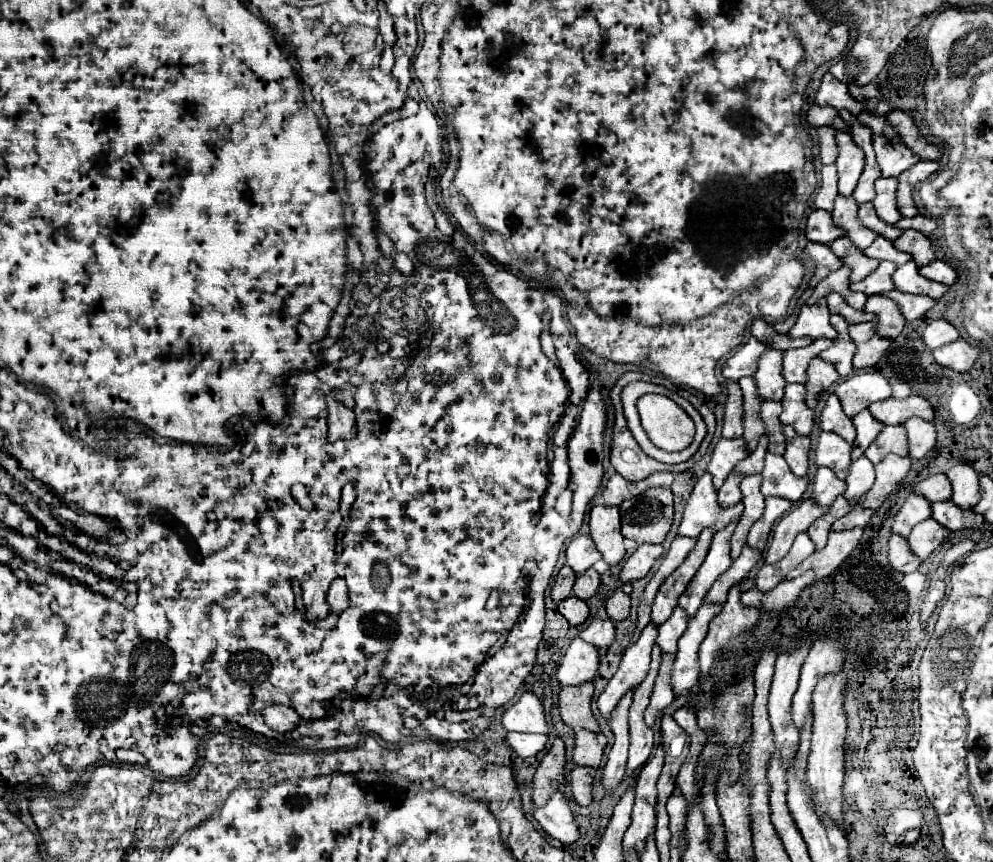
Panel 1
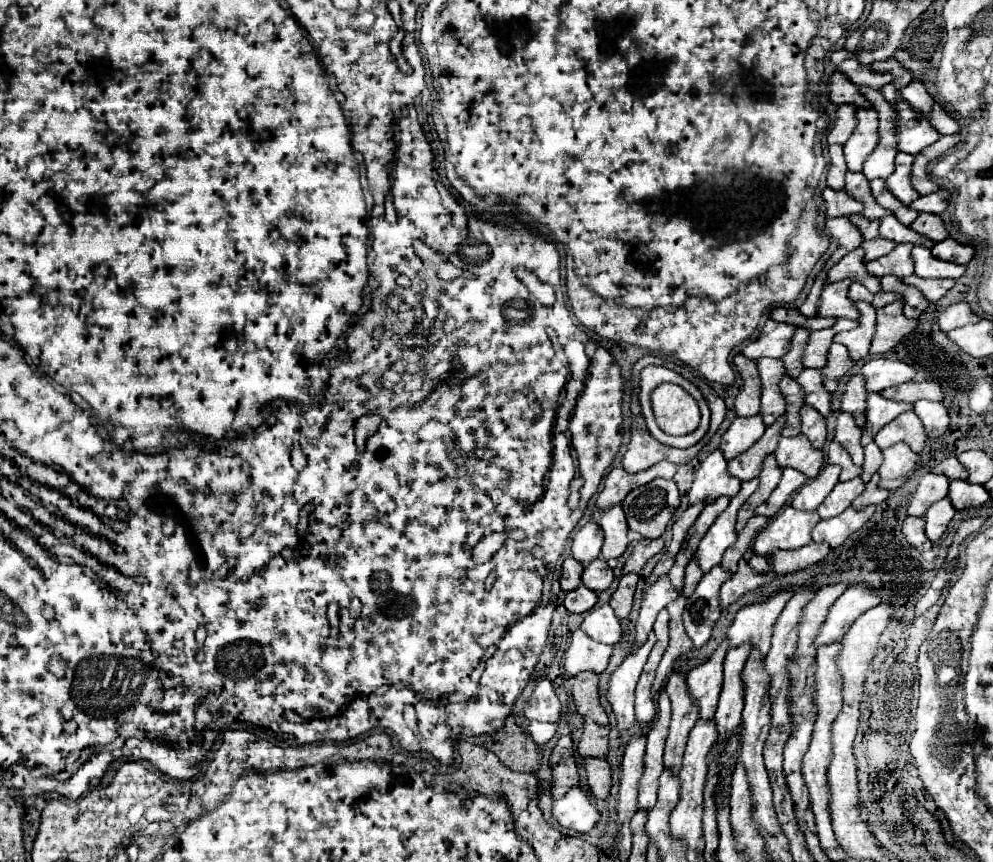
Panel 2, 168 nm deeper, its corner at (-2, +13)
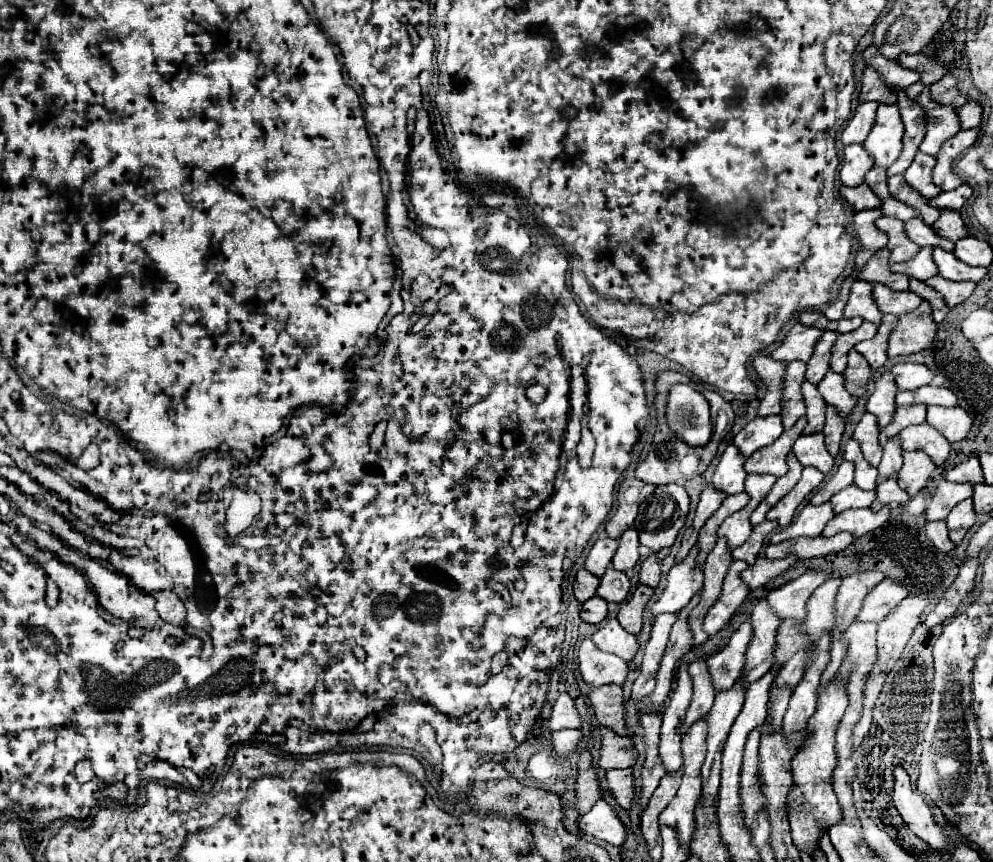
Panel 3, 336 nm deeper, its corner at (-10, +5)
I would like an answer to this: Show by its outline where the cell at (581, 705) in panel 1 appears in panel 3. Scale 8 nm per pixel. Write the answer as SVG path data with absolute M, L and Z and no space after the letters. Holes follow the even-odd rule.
M607 684L601 688L593 688L589 698L599 724L615 730L621 736L629 734L625 724L625 700L621 686Z

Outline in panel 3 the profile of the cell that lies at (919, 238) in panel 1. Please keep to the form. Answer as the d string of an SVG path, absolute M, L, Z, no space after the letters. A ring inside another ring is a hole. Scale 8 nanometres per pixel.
M943 210L939 220L933 224L933 230L943 236L943 238L949 238L953 242L969 236L965 224L963 224L963 218L957 210Z

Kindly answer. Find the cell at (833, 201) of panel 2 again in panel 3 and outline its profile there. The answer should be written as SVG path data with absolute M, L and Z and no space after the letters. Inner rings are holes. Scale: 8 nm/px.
M859 184L855 188L849 186L841 186L841 196L847 198L847 202L853 206L855 212L865 210L865 208L879 208L881 200L877 198L877 194L867 186L867 184Z

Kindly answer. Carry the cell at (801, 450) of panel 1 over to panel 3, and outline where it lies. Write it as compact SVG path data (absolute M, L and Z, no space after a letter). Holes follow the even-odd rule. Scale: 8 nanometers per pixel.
M827 406L827 422L825 422L823 434L825 434L825 444L829 454L837 456L843 432L845 432L845 418L839 416L839 412L833 406Z

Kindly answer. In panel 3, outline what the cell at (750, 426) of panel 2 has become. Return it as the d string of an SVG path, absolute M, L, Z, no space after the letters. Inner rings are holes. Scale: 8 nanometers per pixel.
M757 416L733 438L733 444L741 450L743 456L751 456L755 450L775 442L781 432L781 416Z

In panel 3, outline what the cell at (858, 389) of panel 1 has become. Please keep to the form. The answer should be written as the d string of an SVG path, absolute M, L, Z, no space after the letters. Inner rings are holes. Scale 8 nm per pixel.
M901 362L891 368L897 388L899 390L917 390L919 386L925 386L933 380L933 372L925 364L913 364L913 362Z

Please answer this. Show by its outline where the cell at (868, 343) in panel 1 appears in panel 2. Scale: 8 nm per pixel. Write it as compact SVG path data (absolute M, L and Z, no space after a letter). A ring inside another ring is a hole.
M895 300L883 308L877 308L877 326L875 336L871 340L871 354L885 354L893 346L899 344L899 340L909 334L917 320L909 320L901 314L903 300Z

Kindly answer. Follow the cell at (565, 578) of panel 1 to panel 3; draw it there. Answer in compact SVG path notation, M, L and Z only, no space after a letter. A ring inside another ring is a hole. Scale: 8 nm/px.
M585 568L577 572L577 580L575 580L575 598L583 604L585 600L593 598L599 586L599 578L593 576L591 572L587 572Z

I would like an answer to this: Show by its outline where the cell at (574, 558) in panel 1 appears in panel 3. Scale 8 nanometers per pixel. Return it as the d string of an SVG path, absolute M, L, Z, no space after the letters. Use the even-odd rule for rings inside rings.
M599 538L595 540L595 544L591 546L589 554L587 554L587 560L585 560L585 568L595 574L595 576L603 576L605 570L611 566L611 558L615 556L615 550L617 550L617 540L613 538Z

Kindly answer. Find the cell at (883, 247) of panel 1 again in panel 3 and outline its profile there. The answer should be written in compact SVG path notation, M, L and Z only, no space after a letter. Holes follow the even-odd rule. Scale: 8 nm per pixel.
M913 218L913 220L905 222L905 232L907 232L907 236L909 236L915 244L919 244L919 246L941 246L941 248L945 248L945 250L949 250L949 252L951 252L953 246L955 246L951 240L937 236L937 234L933 232L933 228L931 228L929 224L925 224L921 218Z

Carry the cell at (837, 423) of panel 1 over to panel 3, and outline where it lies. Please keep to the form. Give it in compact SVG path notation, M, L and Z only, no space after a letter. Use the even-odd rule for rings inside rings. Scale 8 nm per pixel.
M885 372L879 380L875 380L873 394L867 402L867 412L879 418L879 428L885 428L893 420L895 394L897 394L897 384L891 372Z

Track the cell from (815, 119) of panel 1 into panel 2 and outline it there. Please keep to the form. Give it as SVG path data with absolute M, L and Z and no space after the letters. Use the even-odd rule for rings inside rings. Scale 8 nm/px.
M833 74L827 82L827 88L829 88L829 100L835 106L851 104L855 108L871 108L869 102L859 94L859 90L843 74Z

